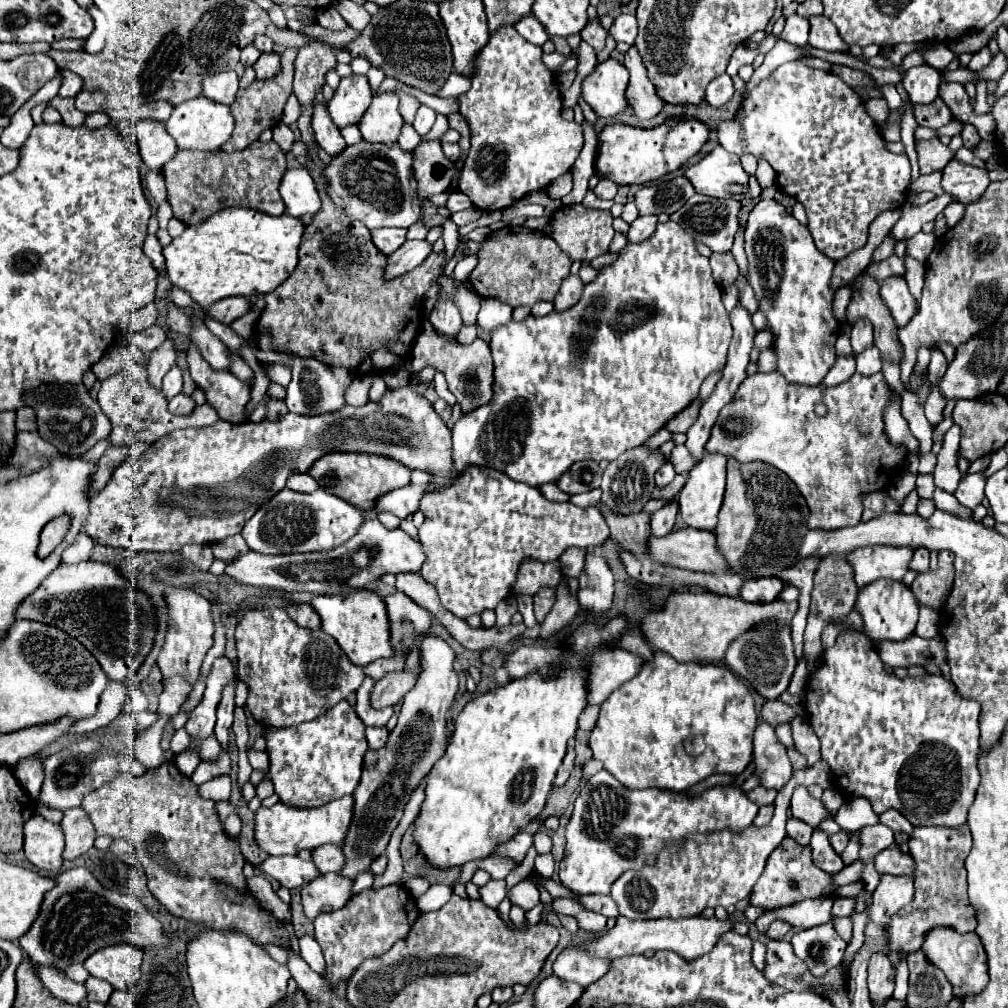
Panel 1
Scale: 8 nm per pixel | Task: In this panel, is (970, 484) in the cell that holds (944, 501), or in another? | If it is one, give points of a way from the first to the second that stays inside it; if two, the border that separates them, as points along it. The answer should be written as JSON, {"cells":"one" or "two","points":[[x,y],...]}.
{"cells":"two","points":[[953,493],[953,495],[955,495],[955,499],[961,505],[963,505],[964,508],[967,508],[971,511]]}

